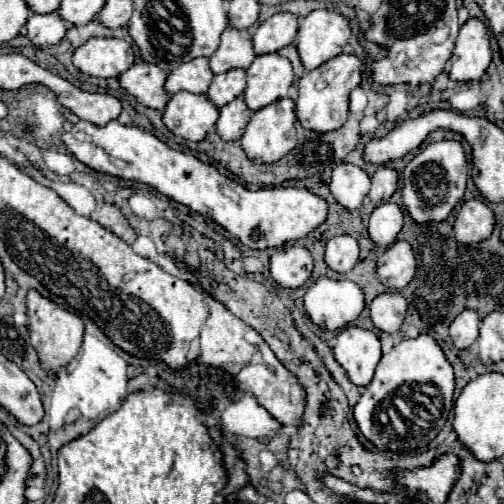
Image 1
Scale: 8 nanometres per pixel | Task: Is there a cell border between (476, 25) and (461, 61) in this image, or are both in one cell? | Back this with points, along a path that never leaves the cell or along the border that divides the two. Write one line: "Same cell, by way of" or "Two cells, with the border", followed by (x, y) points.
Same cell, by way of (476, 42)

